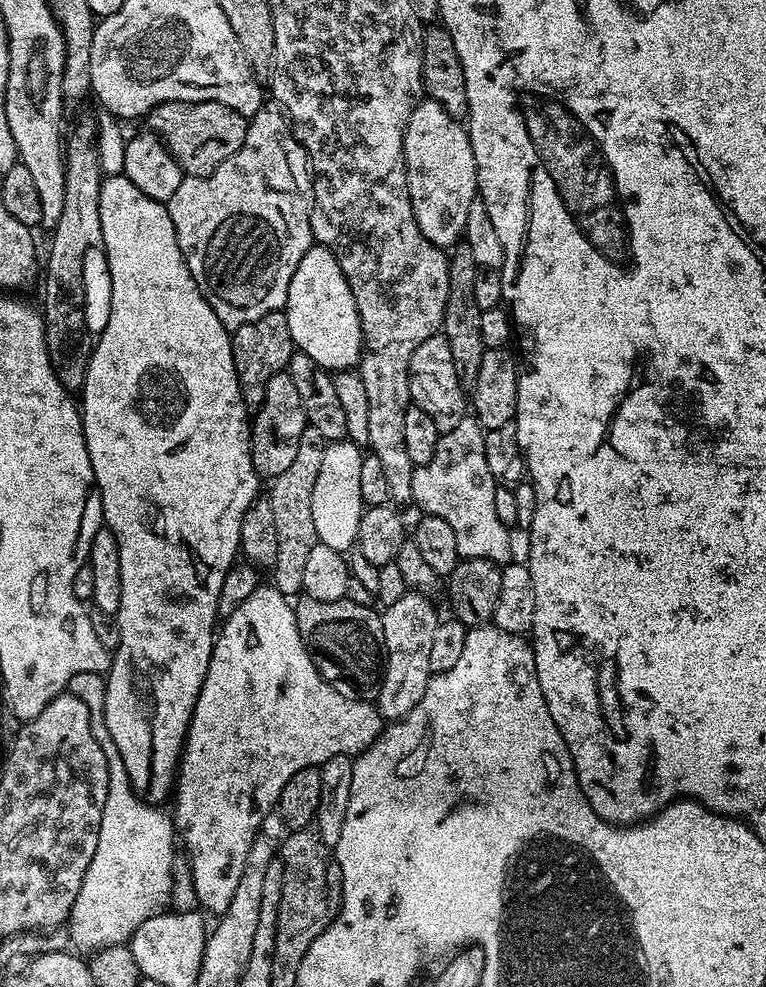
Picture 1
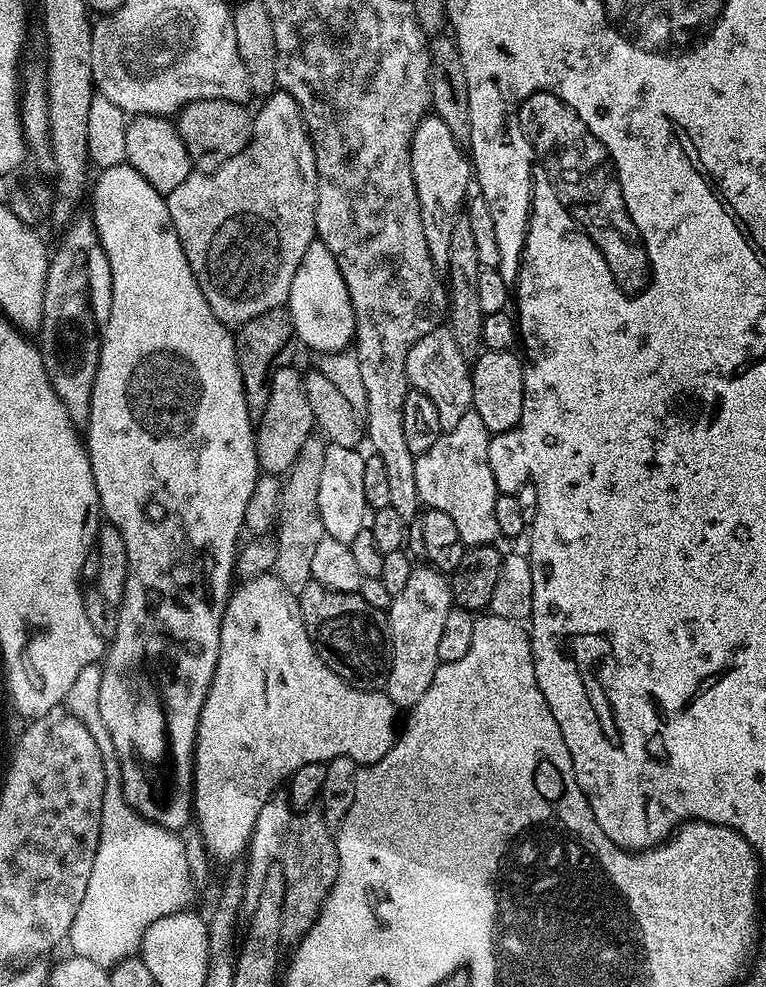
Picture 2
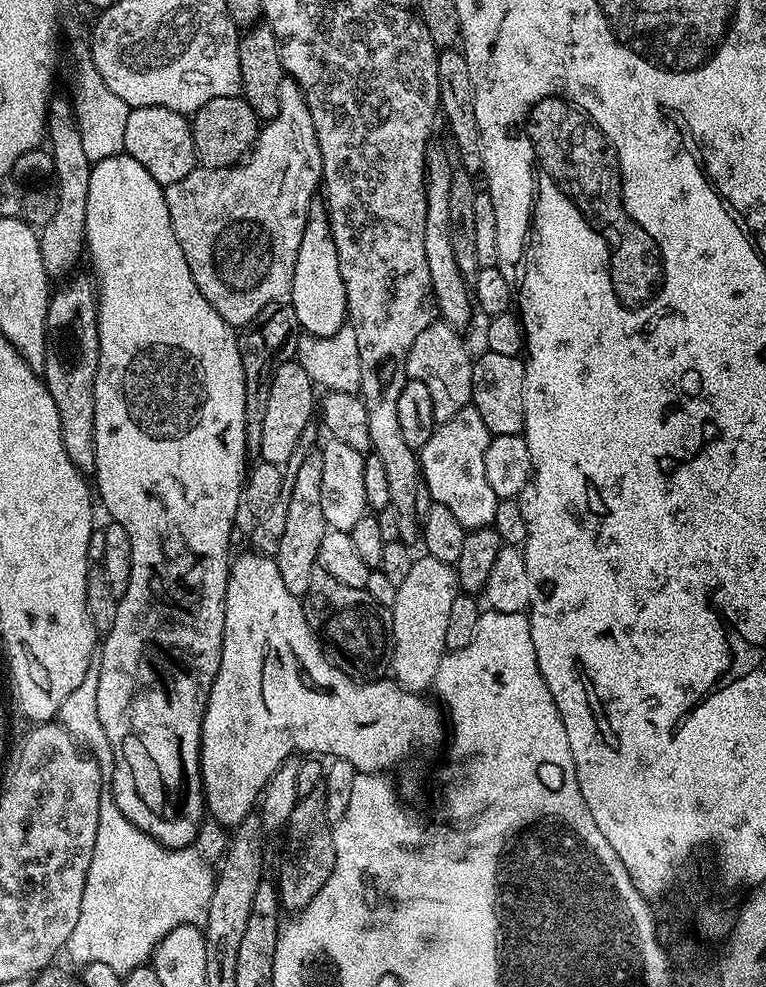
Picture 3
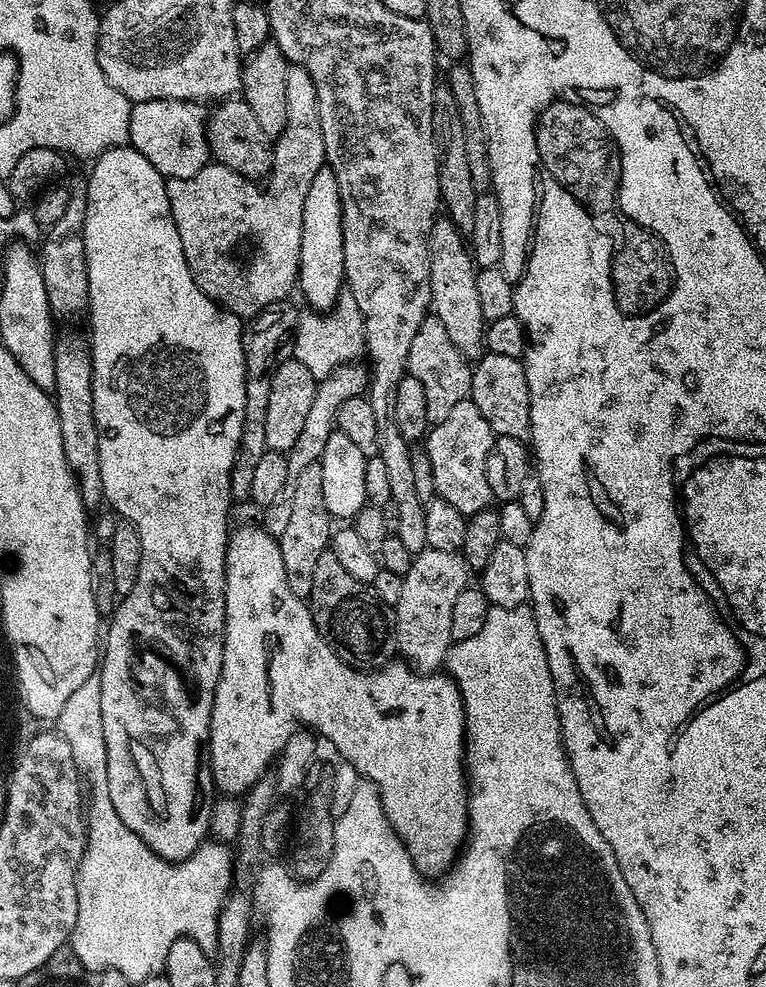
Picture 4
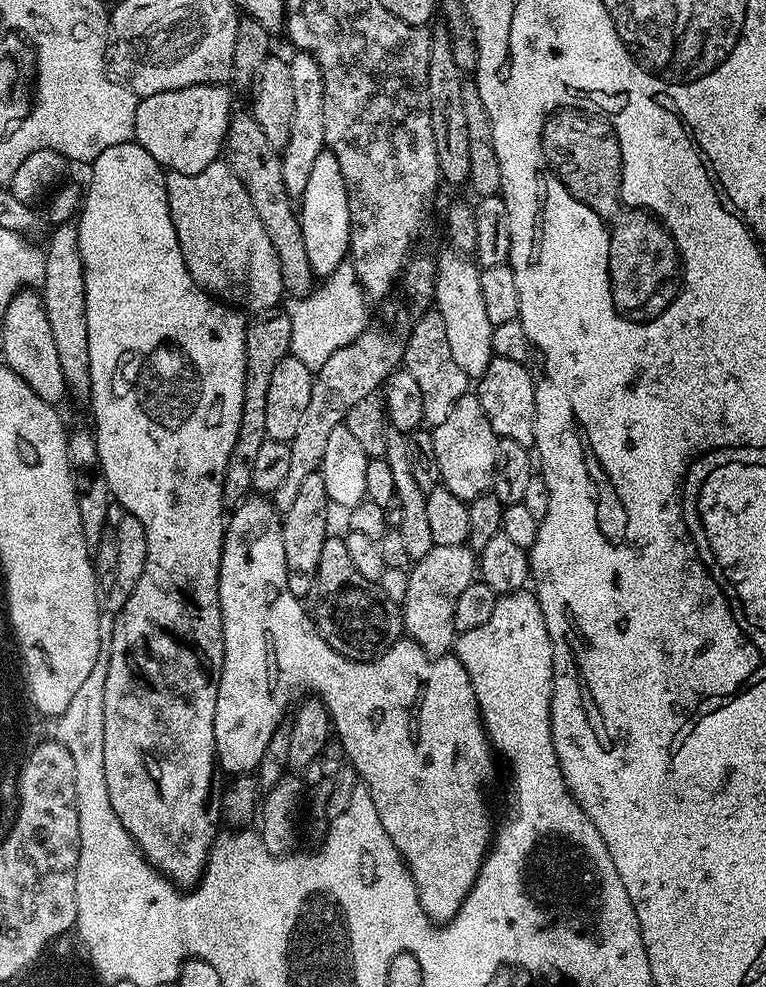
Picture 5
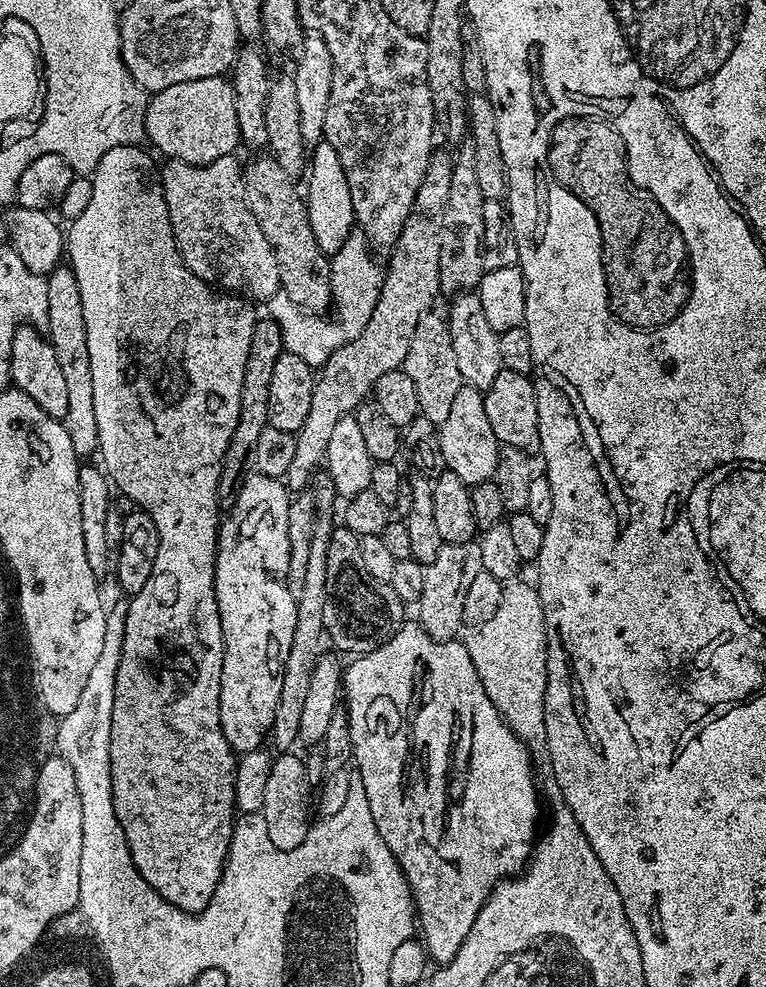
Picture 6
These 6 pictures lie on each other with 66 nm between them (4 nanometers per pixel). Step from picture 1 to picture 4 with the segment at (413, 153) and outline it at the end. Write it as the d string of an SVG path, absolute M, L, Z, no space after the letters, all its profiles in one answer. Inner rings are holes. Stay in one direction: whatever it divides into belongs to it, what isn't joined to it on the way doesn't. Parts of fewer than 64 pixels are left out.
M447 218L437 219L428 235L428 257L430 258L430 294L432 295L431 311L446 326L450 342L458 346L465 357L476 358L481 355L484 343L486 321L482 306L478 303L478 271L471 251L466 247L465 237Z

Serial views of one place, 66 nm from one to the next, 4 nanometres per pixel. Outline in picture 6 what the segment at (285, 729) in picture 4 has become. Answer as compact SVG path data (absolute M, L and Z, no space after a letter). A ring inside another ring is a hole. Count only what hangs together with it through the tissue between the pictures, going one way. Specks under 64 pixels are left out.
M249 471L240 493L236 495L234 506L227 509L221 519L216 537L216 601L224 639L218 731L224 735L228 745L240 754L257 751L269 735L274 710L278 706L286 654L294 636L296 598L287 585L290 534L286 534L286 518L289 503L289 489L277 477ZM401 623L396 633L385 644L378 645L372 652L357 655L353 659L356 661L349 668L347 665L342 700L348 713L354 768L360 773L362 787L366 789L366 802L370 802L374 826L378 826L382 842L390 846L390 854L394 854L398 866L404 872L408 891L412 893L414 916L418 921L422 943L428 949L429 957L437 965L443 966L449 964L456 956L461 942L469 933L470 926L476 921L476 916L492 889L505 878L515 877L524 871L538 836L536 823L540 820L540 800L536 797L536 780L532 777L532 760L528 757L529 745L512 733L508 723L498 714L494 702L490 702L478 678L478 670L474 670L474 662L470 662L470 654L464 643L456 638L435 640L430 634L426 634L426 630L421 628L419 623L411 623Z

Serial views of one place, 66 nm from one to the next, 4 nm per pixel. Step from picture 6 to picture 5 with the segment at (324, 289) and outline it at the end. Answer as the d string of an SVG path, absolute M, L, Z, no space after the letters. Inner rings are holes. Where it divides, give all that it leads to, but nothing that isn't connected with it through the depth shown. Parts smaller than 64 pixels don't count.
M237 111L228 124L226 141L226 162L232 173L246 186L246 194L250 194L250 202L254 202L254 210L258 210L258 218L262 218L262 226L266 226L266 234L274 242L278 254L282 282L285 293L300 298L313 291L314 277L310 270L310 262L306 256L306 242L302 242L300 217L294 207L293 197L289 196L284 185L284 162L281 153L270 142L266 142L266 134L262 134L262 126L247 111Z

